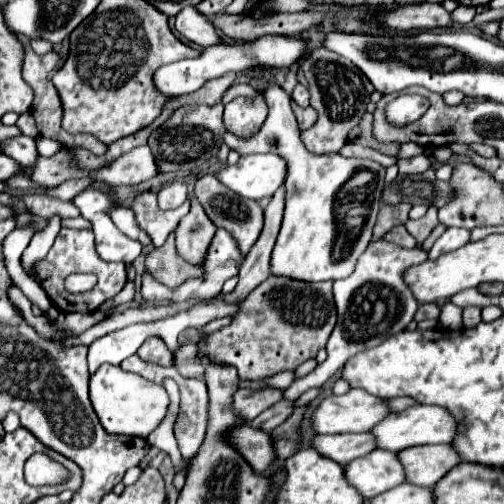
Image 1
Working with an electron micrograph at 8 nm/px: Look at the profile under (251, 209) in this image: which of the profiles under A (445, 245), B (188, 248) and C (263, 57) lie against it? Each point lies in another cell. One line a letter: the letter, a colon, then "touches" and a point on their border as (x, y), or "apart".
A: apart
B: touches (204, 210)
C: apart

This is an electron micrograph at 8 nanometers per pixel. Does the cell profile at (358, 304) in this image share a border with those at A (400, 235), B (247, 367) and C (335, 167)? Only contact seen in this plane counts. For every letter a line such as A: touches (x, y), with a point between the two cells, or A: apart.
A: touches (400, 244)
B: touches (336, 314)
C: touches (355, 264)

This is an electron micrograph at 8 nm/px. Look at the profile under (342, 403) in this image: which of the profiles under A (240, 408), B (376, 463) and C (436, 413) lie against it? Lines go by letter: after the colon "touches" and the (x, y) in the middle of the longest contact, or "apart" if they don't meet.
A: apart
B: apart
C: touches (378, 422)

